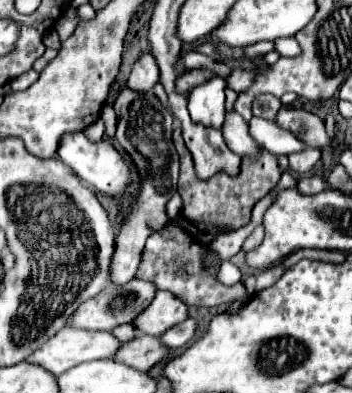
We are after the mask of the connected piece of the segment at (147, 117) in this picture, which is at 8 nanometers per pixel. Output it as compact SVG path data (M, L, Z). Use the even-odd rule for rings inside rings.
M123 88L121 94L115 100L115 112L117 112L117 134L115 140L121 144L121 148L133 158L133 162L139 168L139 174L143 178L141 182L141 194L135 198L135 204L129 210L129 216L125 220L125 226L117 234L117 254L113 254L113 282L125 284L135 278L137 266L141 264L143 248L147 238L153 232L163 230L169 224L169 216L165 212L165 204L177 190L177 176L179 176L179 156L175 152L173 140L171 140L171 112L155 98L153 92L141 94L133 92L129 88ZM161 108L157 114L155 110Z

